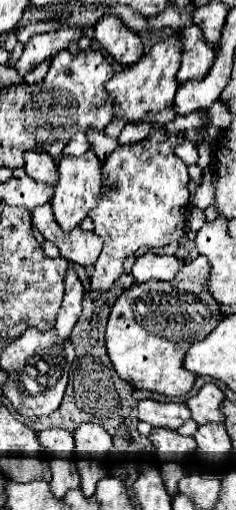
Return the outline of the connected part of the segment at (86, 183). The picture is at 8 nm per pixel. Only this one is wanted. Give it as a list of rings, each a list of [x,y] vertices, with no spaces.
[[[89,146],[89,150],[81,156],[63,156],[63,160],[59,162],[59,184],[55,186],[55,196],[53,196],[53,214],[57,224],[69,232],[75,226],[81,224],[81,220],[87,216],[87,212],[91,208],[95,208],[97,200],[101,200],[101,188],[103,188],[103,162],[99,160],[99,156],[93,152],[93,148]]]

